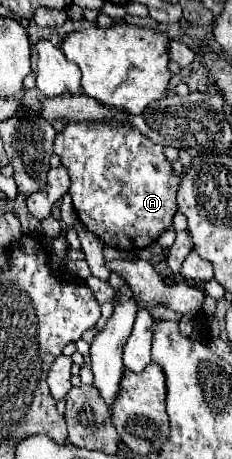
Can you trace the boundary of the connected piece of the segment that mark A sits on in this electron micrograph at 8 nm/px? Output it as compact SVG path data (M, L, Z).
M115 121L67 123L63 131L57 133L55 153L61 157L61 163L69 171L69 195L73 197L73 207L79 221L105 245L121 251L141 251L153 245L163 231L173 229L173 217L177 213L177 187L185 175L177 175L167 161L163 147L151 143L137 129Z

